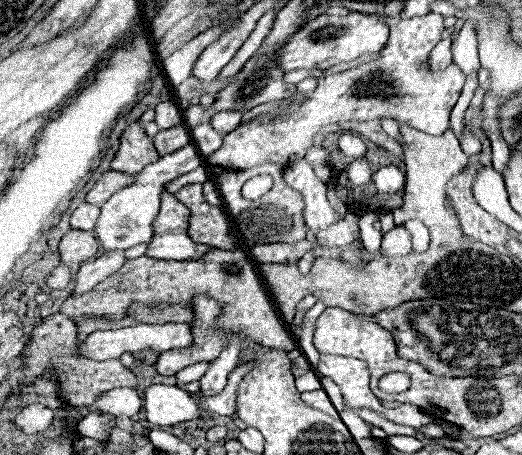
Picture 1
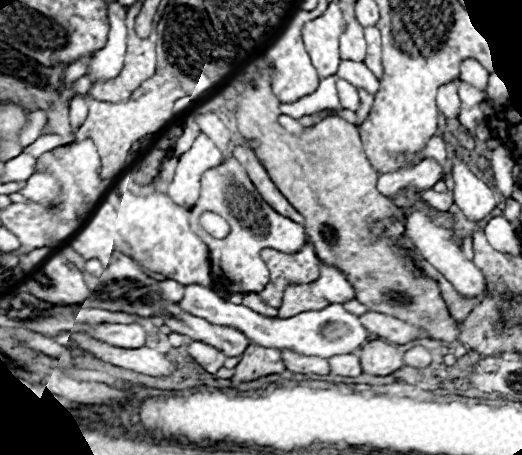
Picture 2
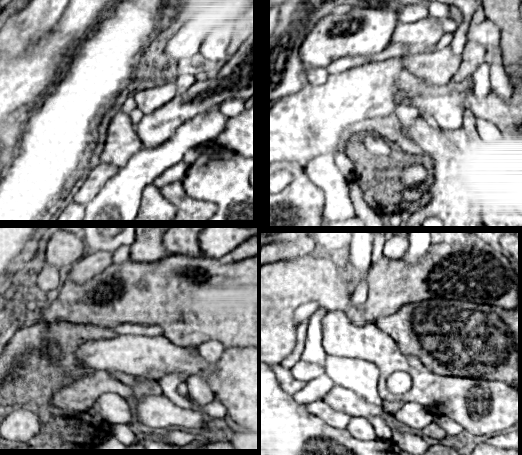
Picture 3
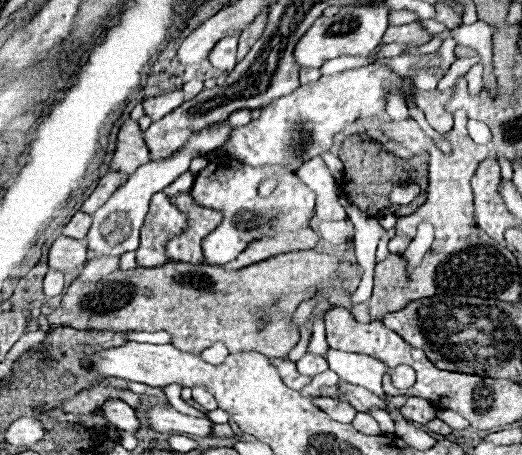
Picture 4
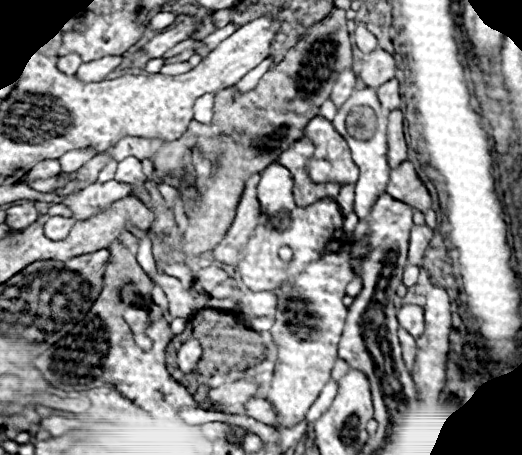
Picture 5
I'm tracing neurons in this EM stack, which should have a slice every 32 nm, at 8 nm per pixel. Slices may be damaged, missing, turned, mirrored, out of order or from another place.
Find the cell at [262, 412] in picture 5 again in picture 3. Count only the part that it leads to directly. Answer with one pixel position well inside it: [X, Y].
[406, 115]

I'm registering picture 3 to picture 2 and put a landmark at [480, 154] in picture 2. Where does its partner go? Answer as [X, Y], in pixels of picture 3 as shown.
[188, 442]

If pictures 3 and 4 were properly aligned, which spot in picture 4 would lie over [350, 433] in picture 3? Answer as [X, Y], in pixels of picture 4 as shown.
[355, 428]

